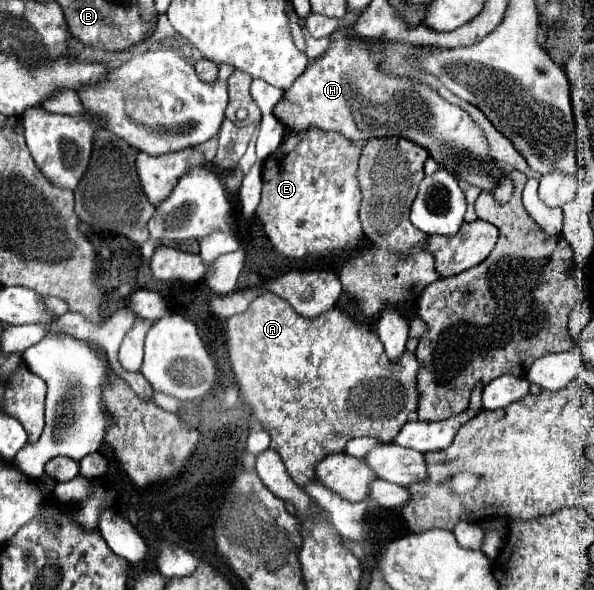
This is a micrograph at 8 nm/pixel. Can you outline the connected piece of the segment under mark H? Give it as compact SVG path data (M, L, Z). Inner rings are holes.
M336 29L330 35L330 47L324 55L320 55L308 69L292 83L290 89L284 91L282 99L276 103L272 115L286 127L298 133L306 133L310 129L320 129L320 131L332 131L340 133L350 141L366 141L372 137L404 137L410 141L416 141L428 153L446 169L450 169L452 175L466 179L468 183L484 189L484 191L494 191L498 179L502 173L498 171L496 163L488 155L488 143L484 133L476 127L476 123L468 117L466 111L460 107L444 101L434 89L426 85L414 85L408 79L398 79L390 75L382 75L376 65L378 61L368 55L368 47L378 45L372 41L366 41L362 37L356 37L350 29Z

